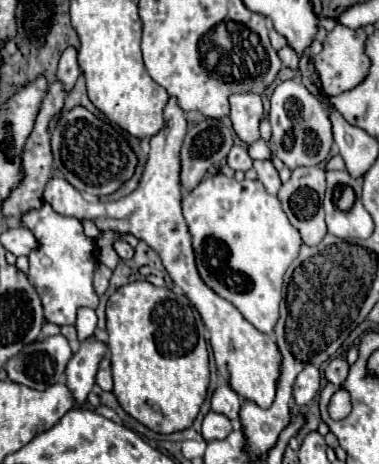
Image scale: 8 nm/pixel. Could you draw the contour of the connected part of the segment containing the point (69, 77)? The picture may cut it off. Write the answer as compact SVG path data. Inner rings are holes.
M68 47L58 63L58 71L56 71L56 79L62 83L64 91L72 91L72 87L76 85L76 79L80 75L80 67L76 63L76 49Z

